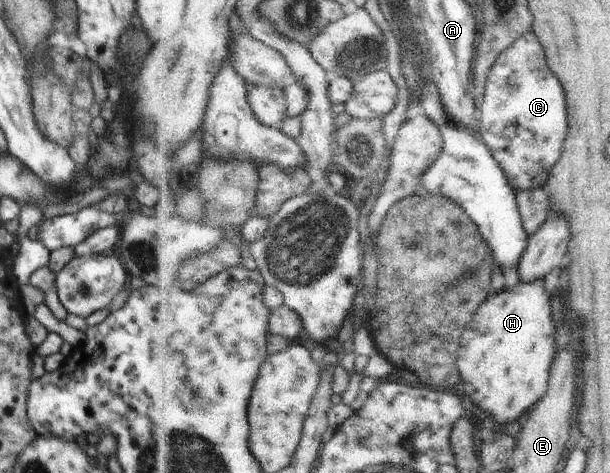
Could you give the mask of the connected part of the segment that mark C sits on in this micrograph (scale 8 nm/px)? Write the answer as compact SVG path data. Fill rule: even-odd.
M533 31L521 37L495 63L481 110L481 137L504 166L513 187L517 191L547 188L569 135L569 99L561 79L547 63L541 39Z

